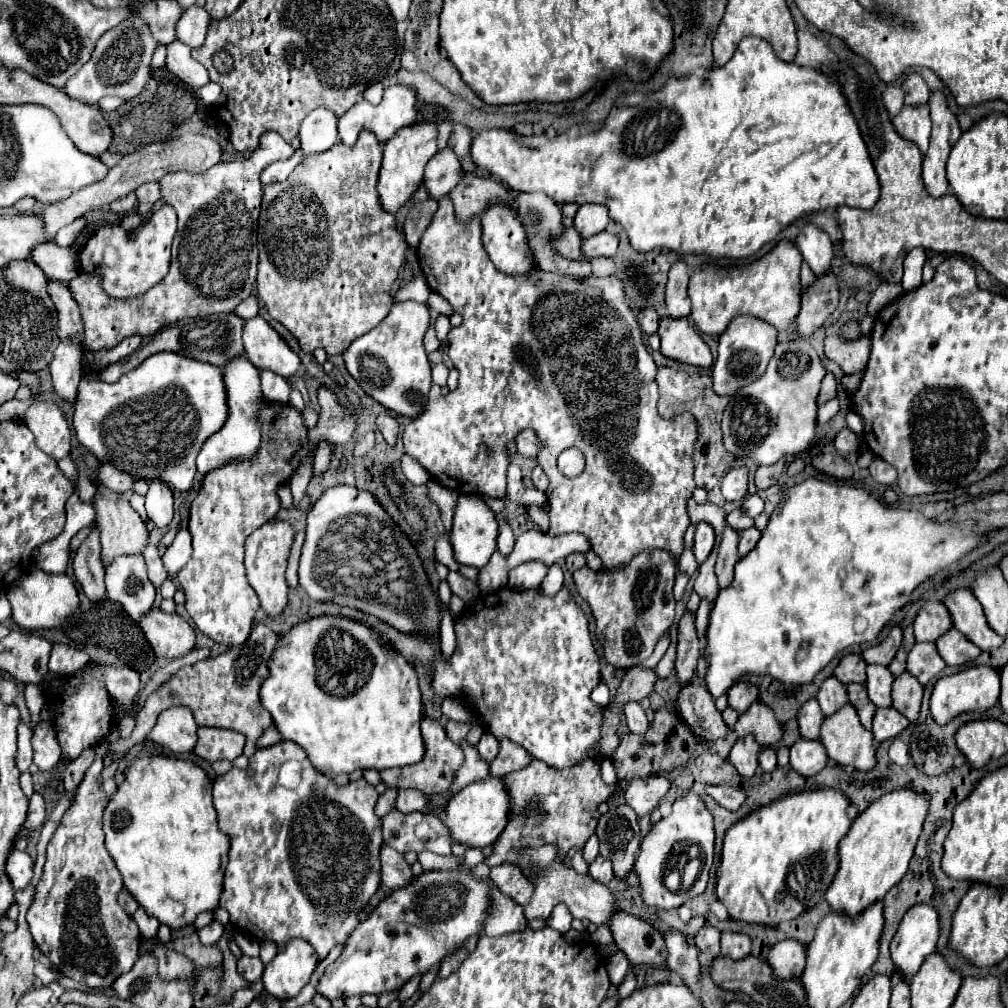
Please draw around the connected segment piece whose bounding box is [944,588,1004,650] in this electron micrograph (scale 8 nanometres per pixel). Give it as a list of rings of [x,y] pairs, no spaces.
[[[954,590],[944,598],[944,604],[952,614],[952,626],[980,650],[994,650],[1004,642],[1004,638],[992,632],[986,624],[984,612],[970,590]]]

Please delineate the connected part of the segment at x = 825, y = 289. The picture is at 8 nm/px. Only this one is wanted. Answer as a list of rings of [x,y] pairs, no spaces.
[[[832,272],[816,276],[810,286],[802,288],[800,312],[794,320],[796,332],[800,338],[810,338],[818,328],[822,328],[824,320],[838,306],[838,284]]]

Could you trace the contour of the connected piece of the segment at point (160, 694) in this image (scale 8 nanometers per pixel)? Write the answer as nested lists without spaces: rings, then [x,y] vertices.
[[[256,624],[248,636],[248,640],[242,646],[228,648],[224,654],[216,658],[206,658],[202,662],[196,662],[192,666],[182,668],[172,680],[156,690],[136,716],[136,728],[132,730],[128,740],[120,740],[116,744],[110,744],[106,756],[111,756],[112,764],[105,767],[100,777],[100,782],[114,776],[122,752],[130,746],[136,746],[146,740],[148,732],[154,728],[156,718],[160,712],[172,708],[172,706],[188,706],[194,714],[194,720],[198,726],[214,726],[214,728],[228,728],[236,730],[246,736],[246,756],[250,758],[256,752],[256,740],[258,736],[272,724],[270,714],[262,708],[258,690],[262,682],[268,676],[268,658],[272,656],[272,650],[276,646],[278,636],[264,624]]]

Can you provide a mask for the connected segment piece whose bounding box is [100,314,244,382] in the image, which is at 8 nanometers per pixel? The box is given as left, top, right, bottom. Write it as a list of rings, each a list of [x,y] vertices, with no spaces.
[[[224,314],[224,316],[208,316],[208,318],[186,318],[180,320],[176,326],[170,326],[166,330],[156,332],[154,336],[150,336],[152,340],[148,344],[144,344],[142,348],[138,348],[134,354],[130,354],[128,358],[122,358],[110,366],[106,366],[100,372],[100,378],[104,382],[118,382],[124,374],[128,374],[130,370],[138,368],[148,356],[170,350],[170,352],[178,352],[182,356],[200,360],[200,362],[210,362],[216,366],[224,366],[230,358],[236,358],[240,354],[244,354],[244,346],[242,346],[242,326],[244,320],[240,320],[234,314]]]

